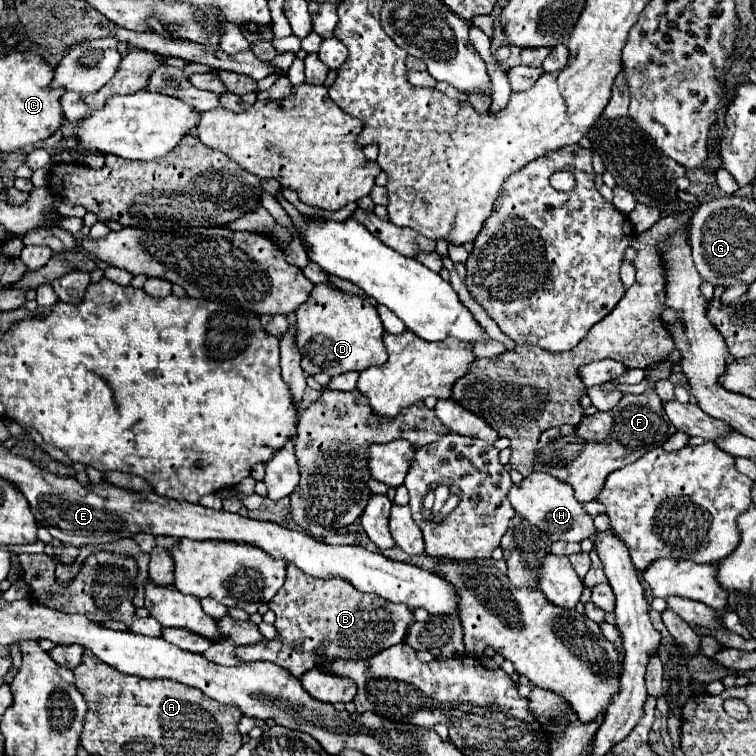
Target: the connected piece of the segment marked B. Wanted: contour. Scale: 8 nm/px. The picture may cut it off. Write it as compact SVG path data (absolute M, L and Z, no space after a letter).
M287 565L285 583L277 591L277 597L269 601L269 609L277 613L275 627L279 637L273 641L263 639L257 645L241 645L237 647L237 657L241 661L277 663L295 677L313 669L317 655L325 655L329 659L371 657L389 645L401 643L407 627L413 623L413 613L405 605L361 593L347 581L309 577L301 573L301 569L293 569L293 565Z

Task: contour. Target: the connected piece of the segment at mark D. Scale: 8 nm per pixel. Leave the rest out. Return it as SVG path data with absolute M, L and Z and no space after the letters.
M315 285L309 301L295 311L295 345L301 351L301 367L305 373L315 375L325 371L341 375L347 371L363 371L379 367L387 361L383 347L383 325L375 305L351 293L335 291L327 285Z

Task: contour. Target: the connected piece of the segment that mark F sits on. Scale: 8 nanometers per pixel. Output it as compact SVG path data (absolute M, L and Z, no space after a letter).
M667 361L649 367L645 371L645 377L649 381L647 391L643 395L623 395L623 399L615 405L615 411L585 415L579 425L561 425L543 431L535 449L533 469L569 483L575 491L577 501L593 501L605 483L607 473L637 461L649 449L661 447L677 431L667 419L663 401L655 393L655 383L659 379L669 379L671 367L673 365Z

